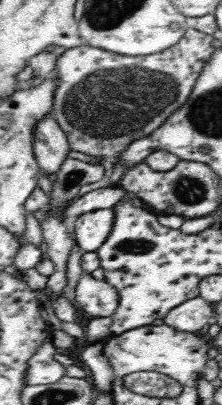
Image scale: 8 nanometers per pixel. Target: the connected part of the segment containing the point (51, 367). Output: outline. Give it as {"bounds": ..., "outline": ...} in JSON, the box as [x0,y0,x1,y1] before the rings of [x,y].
{"bounds":[24,341,65,387],"outline":[[[52,341],[45,342],[28,361],[24,385],[29,387],[49,385],[50,383],[57,383],[65,376],[63,365],[53,358],[53,355],[59,351]]]}

